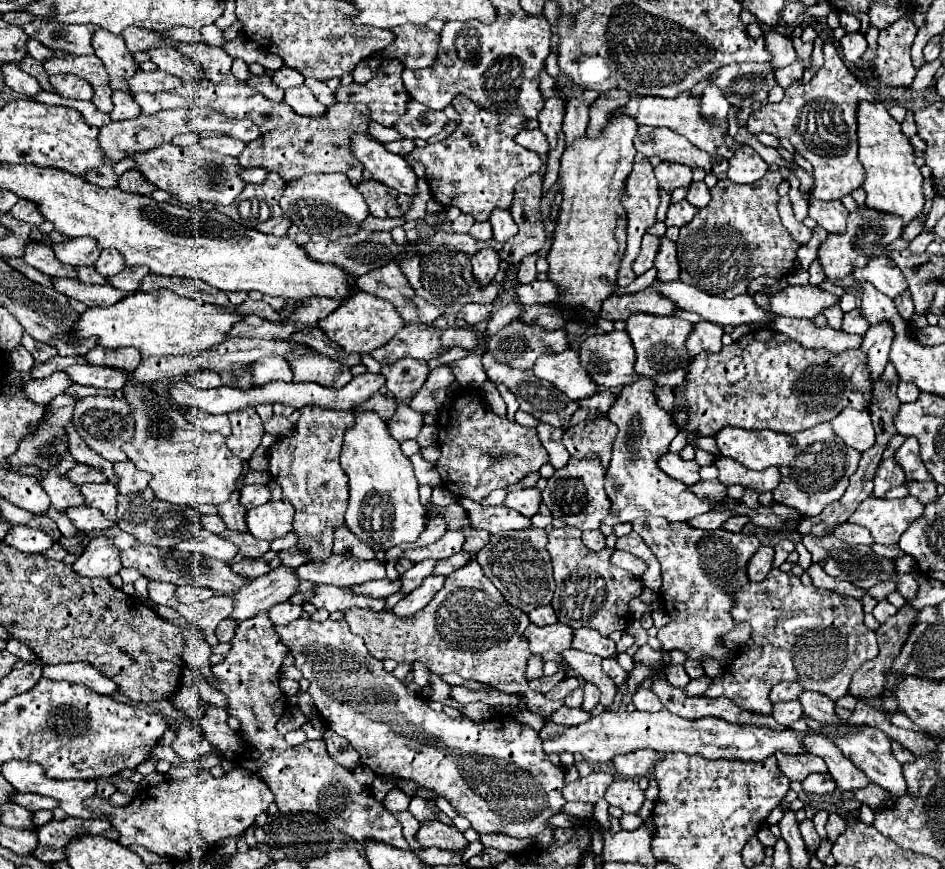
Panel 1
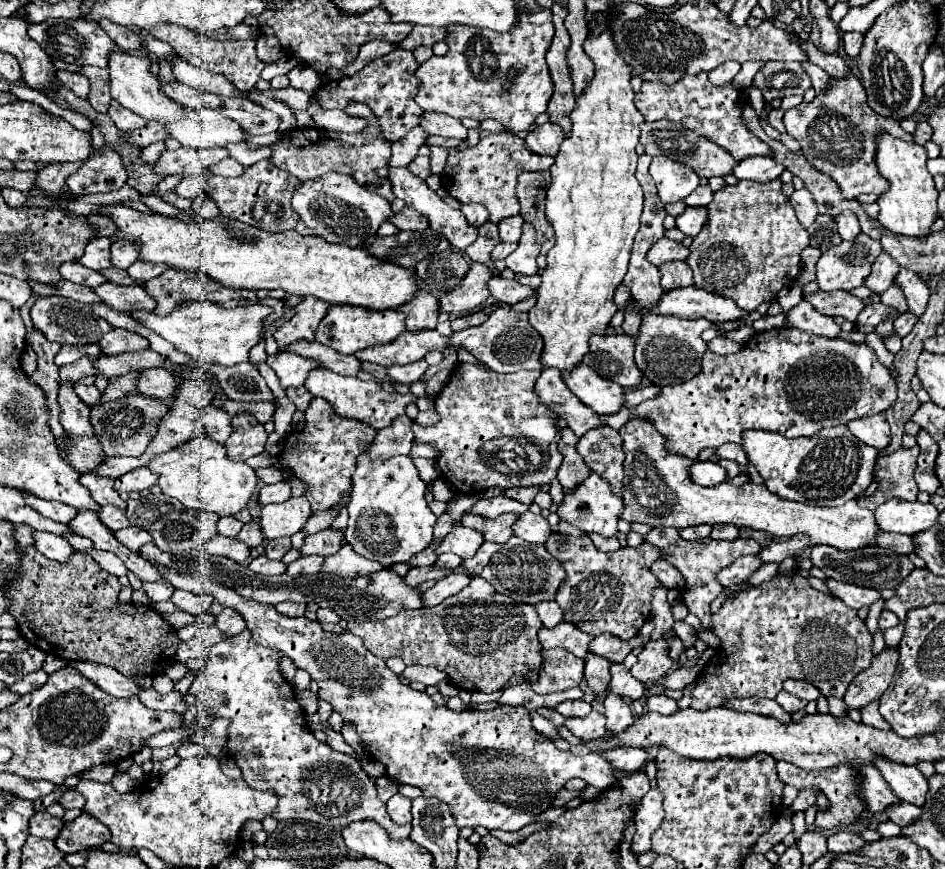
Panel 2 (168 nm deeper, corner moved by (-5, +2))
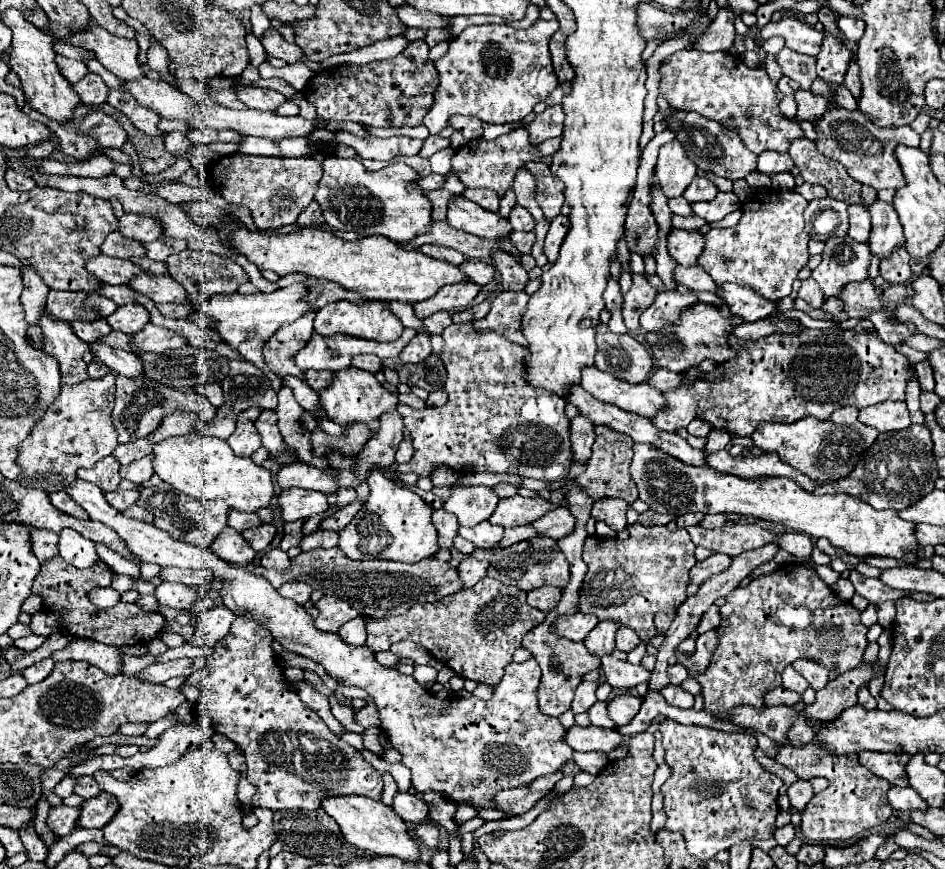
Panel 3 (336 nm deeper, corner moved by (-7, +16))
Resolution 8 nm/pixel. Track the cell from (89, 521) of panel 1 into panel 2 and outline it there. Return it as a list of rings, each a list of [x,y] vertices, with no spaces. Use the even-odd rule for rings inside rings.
[[[102,506],[98,518],[100,518],[100,522],[106,524],[112,532],[130,526],[130,522],[128,522],[128,518],[126,518],[126,512],[120,510],[118,506]]]

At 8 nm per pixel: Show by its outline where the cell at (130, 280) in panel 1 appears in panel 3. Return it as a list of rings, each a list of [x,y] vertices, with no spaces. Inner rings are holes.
[[[158,238],[154,242],[146,242],[146,256],[150,260],[166,260],[170,254],[178,254],[186,250],[186,240],[174,240],[174,238]]]

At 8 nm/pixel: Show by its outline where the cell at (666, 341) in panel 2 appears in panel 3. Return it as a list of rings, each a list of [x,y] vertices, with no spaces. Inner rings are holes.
[[[698,302],[698,304],[688,306],[678,316],[676,322],[666,324],[666,328],[662,328],[662,330],[648,332],[646,344],[648,344],[650,356],[656,360],[656,364],[660,368],[668,368],[672,372],[684,372],[690,366],[698,366],[706,358],[712,358],[716,362],[730,360],[730,356],[734,356],[734,352],[730,350],[730,346],[726,342],[726,334],[728,334],[728,330],[732,334],[734,324],[740,324],[740,322],[742,322],[742,318],[738,318],[738,316],[732,316],[732,320],[726,322],[716,308],[712,308],[710,304],[704,304],[704,302]]]

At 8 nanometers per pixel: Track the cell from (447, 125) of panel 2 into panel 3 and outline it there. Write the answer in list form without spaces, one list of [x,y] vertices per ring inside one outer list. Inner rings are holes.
[[[454,114],[450,116],[450,126],[456,128],[458,132],[462,132],[462,136],[466,140],[476,140],[482,136],[482,122],[478,118],[470,118],[470,116],[460,116],[460,114]]]

